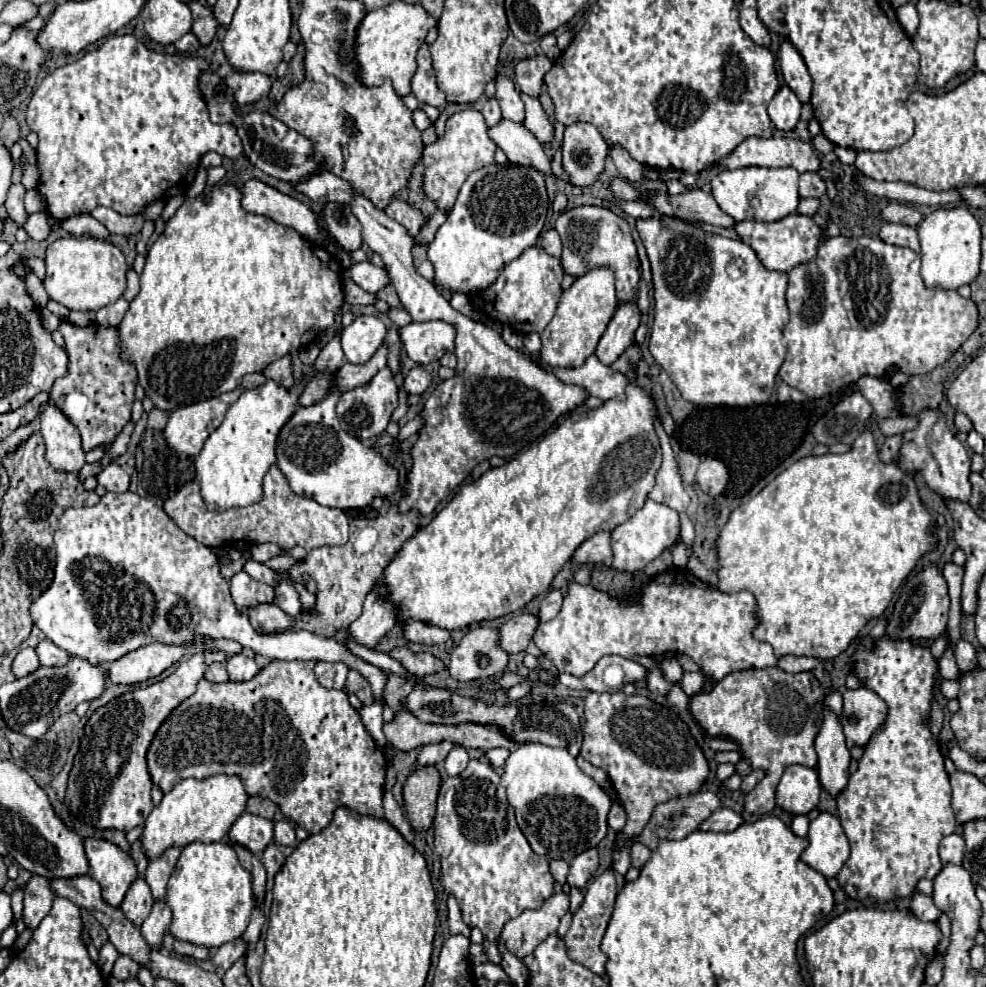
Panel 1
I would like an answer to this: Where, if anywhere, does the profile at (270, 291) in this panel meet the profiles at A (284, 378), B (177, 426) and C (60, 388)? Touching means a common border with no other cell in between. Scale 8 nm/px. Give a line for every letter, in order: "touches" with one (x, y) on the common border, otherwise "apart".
A: touches (273, 361)
B: touches (204, 399)
C: touches (125, 359)

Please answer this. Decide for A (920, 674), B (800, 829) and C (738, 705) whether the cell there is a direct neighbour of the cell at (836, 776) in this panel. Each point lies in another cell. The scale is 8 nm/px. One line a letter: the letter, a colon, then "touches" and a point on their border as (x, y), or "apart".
A: touches (844, 786)
B: apart
C: touches (816, 736)

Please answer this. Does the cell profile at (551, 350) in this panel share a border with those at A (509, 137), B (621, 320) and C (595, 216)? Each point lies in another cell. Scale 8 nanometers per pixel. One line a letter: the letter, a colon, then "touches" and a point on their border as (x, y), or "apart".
A: apart
B: touches (606, 327)
C: touches (614, 278)

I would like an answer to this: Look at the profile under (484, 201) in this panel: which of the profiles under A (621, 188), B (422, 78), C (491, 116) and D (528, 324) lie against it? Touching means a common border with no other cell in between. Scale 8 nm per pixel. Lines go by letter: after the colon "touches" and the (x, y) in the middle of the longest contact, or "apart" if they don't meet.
A: apart
B: apart
C: apart
D: touches (504, 267)

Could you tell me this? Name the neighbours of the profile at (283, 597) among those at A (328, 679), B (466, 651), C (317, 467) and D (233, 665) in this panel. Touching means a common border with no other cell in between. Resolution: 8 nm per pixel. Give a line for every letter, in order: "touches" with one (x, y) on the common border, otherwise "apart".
A: apart
B: apart
C: apart
D: apart

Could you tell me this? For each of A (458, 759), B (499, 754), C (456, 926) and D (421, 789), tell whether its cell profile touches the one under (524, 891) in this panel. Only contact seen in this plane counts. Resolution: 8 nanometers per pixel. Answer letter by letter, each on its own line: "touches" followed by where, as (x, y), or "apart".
A: touches (461, 771)
B: touches (493, 767)
C: touches (460, 909)
D: touches (435, 803)

